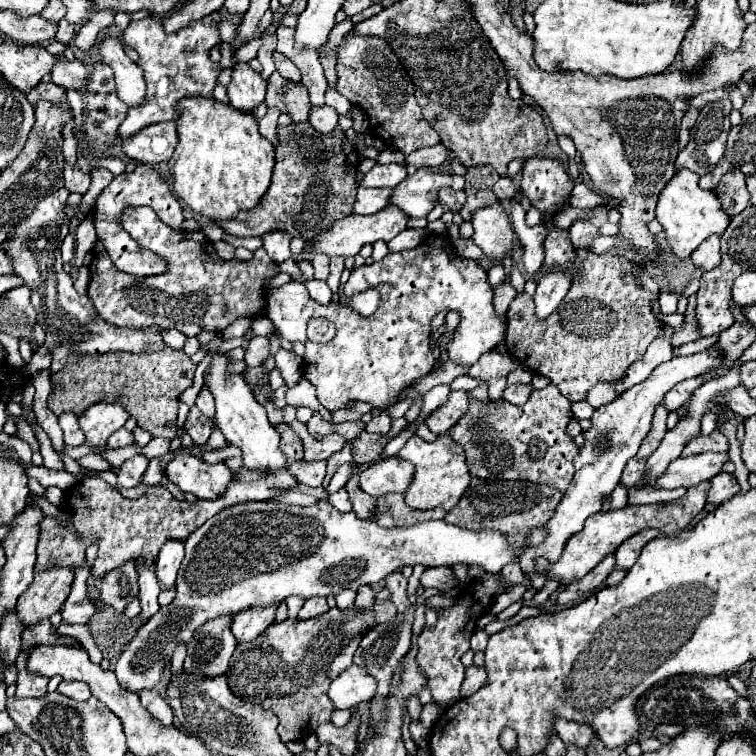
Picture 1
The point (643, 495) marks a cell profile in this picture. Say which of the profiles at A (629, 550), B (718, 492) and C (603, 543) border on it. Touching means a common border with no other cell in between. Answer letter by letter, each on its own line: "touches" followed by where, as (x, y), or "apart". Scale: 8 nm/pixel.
A: apart
B: apart
C: touches (659, 502)

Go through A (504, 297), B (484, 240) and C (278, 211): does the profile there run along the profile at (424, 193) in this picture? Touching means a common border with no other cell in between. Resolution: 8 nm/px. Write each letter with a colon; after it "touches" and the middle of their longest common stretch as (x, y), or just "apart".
A: apart
B: apart
C: apart

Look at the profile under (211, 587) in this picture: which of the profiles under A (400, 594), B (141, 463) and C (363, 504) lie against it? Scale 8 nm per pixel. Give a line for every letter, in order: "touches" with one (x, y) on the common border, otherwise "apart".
A: touches (391, 572)
B: apart
C: touches (360, 518)

